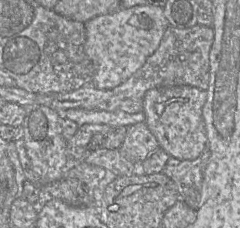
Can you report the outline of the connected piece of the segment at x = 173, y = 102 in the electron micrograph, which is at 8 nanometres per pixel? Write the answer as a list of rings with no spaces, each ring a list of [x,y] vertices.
[[[169,86],[150,89],[144,97],[145,123],[157,139],[160,148],[170,157],[194,160],[208,149],[202,109],[207,92],[192,86]]]

